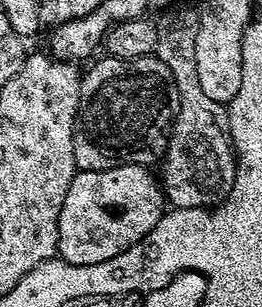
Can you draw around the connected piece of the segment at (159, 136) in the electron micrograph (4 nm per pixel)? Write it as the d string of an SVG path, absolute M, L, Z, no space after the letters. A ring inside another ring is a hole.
M102 56L102 59L82 74L82 87L78 97L78 120L74 128L74 155L78 170L107 170L113 166L144 166L147 168L161 163L166 157L166 146L170 142L170 131L174 129L174 121L178 115L178 89L172 80L172 72L156 56L137 58L136 60L124 60L123 58L111 58Z

